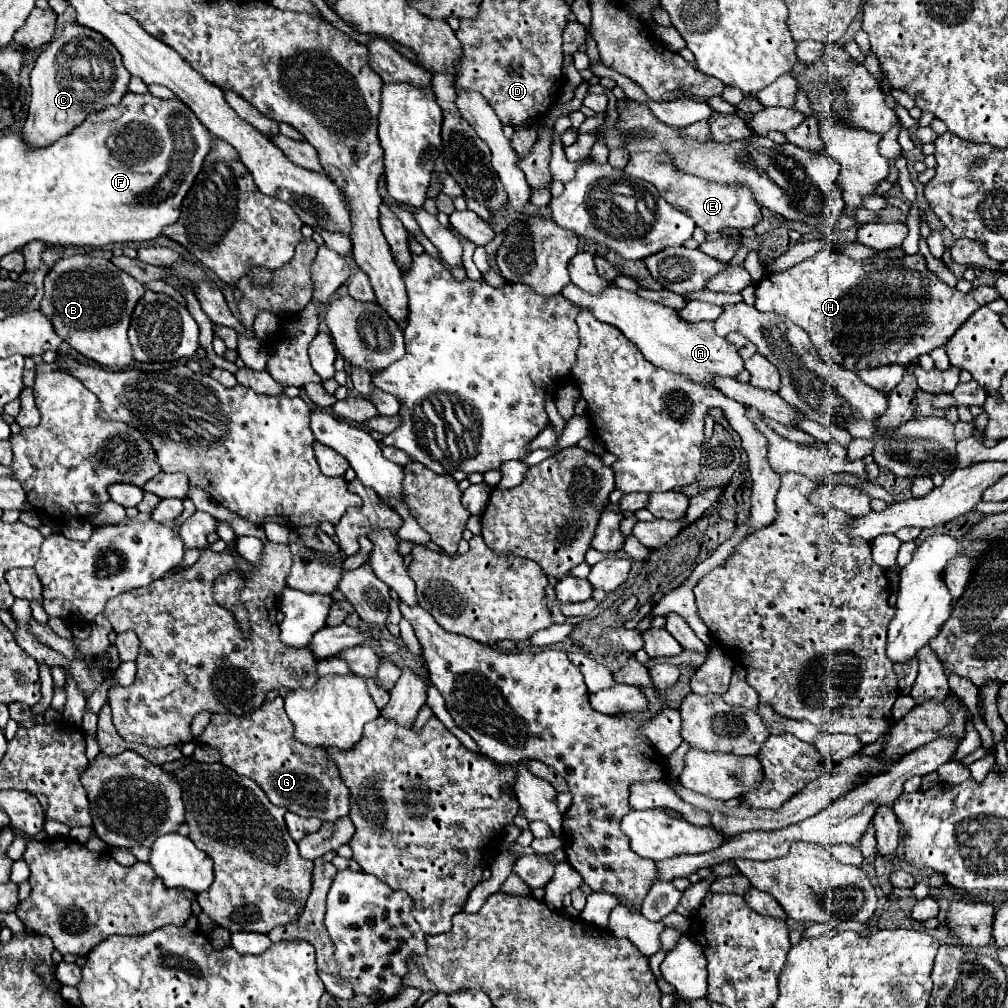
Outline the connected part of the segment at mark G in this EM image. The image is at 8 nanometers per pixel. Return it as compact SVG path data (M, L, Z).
M278 696L274 700L266 700L258 710L246 712L242 716L232 714L212 714L210 724L204 728L204 732L196 738L200 744L208 744L220 752L220 762L234 770L240 776L252 778L268 796L268 800L274 806L284 806L286 810L304 816L304 818L318 818L318 820L338 820L342 816L348 816L350 800L348 800L348 788L342 782L336 764L328 758L326 750L322 748L306 748L304 744L298 744L292 738L290 732L290 720L284 712L284 700Z

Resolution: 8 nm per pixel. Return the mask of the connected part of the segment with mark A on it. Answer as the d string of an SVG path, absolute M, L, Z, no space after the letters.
M570 282L560 294L580 308L590 308L600 322L616 326L658 368L684 374L706 388L714 388L714 378L718 376L736 378L744 370L744 360L738 356L738 352L734 352L734 348L730 348L730 344L726 344L724 338L714 332L712 322L684 322L672 308L640 300L638 294L622 290L614 284L600 294L588 294Z

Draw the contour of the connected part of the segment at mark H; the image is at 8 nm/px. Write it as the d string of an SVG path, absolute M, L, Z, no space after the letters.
M818 250L800 264L764 276L756 286L756 310L776 312L808 332L818 356L828 364L860 372L878 364L906 366L918 356L944 346L946 340L980 306L998 300L992 286L968 294L948 288L928 270L920 254L902 260L852 260L846 254Z

